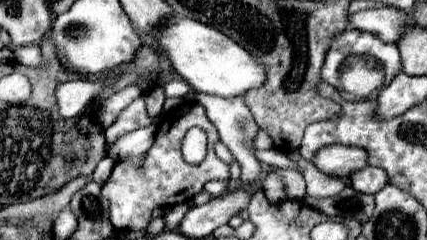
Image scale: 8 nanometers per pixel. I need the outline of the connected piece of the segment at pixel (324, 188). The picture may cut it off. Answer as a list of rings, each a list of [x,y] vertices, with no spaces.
[[[300,159],[298,161],[300,169],[302,169],[302,175],[306,179],[306,197],[314,197],[314,199],[326,199],[326,197],[334,197],[338,195],[346,183],[344,179],[336,179],[336,177],[330,177],[330,175],[324,175],[320,173],[310,161],[306,159]]]

